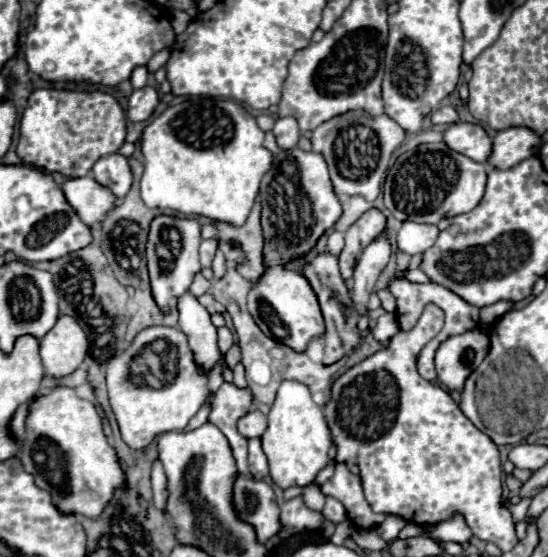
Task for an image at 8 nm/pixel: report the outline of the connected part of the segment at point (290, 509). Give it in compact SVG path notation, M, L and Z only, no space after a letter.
M292 498L292 500L288 500L288 504L282 504L280 520L282 520L282 532L280 532L282 538L288 538L296 532L316 530L324 522L324 518L318 512L304 506L302 498Z

